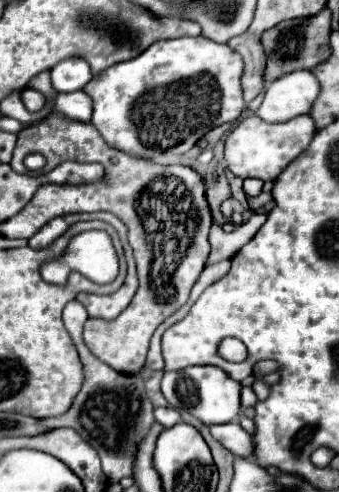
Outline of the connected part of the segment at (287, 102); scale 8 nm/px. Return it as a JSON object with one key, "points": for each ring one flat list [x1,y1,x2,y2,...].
{"points":[[297,70,293,74,285,74,271,82,263,104,257,110,267,122,287,122,295,116,309,114,315,98,319,94,317,78,309,70]]}

